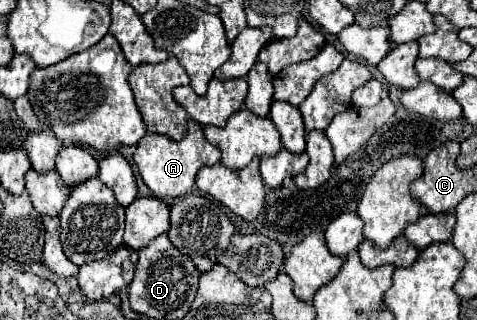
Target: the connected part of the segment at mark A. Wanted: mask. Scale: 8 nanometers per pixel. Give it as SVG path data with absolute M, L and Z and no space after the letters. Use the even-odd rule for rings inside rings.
M187 120L187 136L183 140L175 142L167 136L147 134L145 138L141 138L141 142L133 154L133 160L139 168L143 182L157 198L183 198L193 190L199 168L203 168L207 164L217 164L221 160L221 150L217 150L215 146L211 146L205 140L201 124Z

